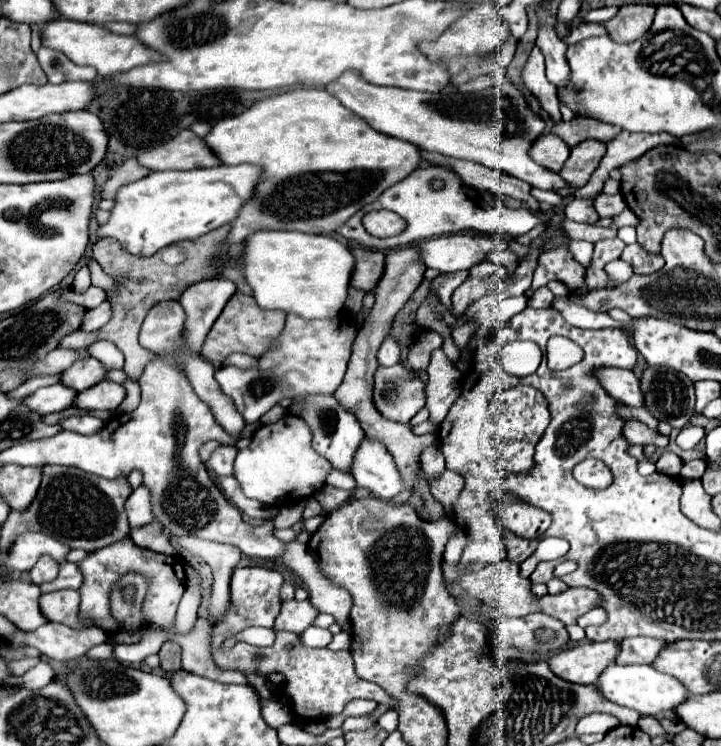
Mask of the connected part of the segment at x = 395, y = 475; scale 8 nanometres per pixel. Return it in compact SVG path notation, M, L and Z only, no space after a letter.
M365 437L355 451L351 475L355 477L357 487L369 489L381 499L393 499L405 491L405 481L397 471L391 453L381 441L371 437Z

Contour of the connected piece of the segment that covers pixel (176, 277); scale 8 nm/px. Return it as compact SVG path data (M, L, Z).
M223 225L211 233L205 233L201 237L197 237L195 241L179 241L177 249L179 249L179 259L177 263L167 263L165 257L161 259L161 251L157 251L153 257L129 257L129 253L125 253L115 241L97 241L95 243L95 259L101 263L103 271L115 281L115 291L107 291L107 301L111 303L111 311L113 317L109 319L109 323L105 323L101 327L101 331L95 333L83 333L83 331L73 331L67 337L61 339L59 347L61 349L71 349L71 351L81 351L83 347L89 347L91 343L99 341L99 339L107 339L111 343L115 343L123 355L125 355L125 367L123 371L133 377L139 379L145 365L155 357L151 351L143 349L137 341L139 335L139 327L147 315L147 311L157 305L159 301L167 301L167 299L177 299L181 295L181 291L185 287L189 287L189 283L197 283L201 279L209 279L209 277L225 277L231 279L237 289L241 293L249 293L249 285L245 285L245 279L241 277L241 245L227 245L225 243L225 235L227 235L229 227Z

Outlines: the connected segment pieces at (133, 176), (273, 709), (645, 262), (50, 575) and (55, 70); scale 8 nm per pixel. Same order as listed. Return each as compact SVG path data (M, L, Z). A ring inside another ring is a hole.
M125 159L123 165L119 165L119 167L113 171L113 175L105 181L105 185L103 185L103 189L101 189L101 197L103 197L103 199L113 199L115 193L117 193L117 189L119 189L121 185L131 183L131 181L137 181L137 179L145 177L147 173L149 173L149 171L147 171L147 169L141 169L135 159Z
M261 697L261 711L263 711L263 719L267 725L271 725L273 729L279 729L287 723L293 721L293 713L289 707L283 707L281 701L273 701L273 699L263 699Z
M637 243L627 245L621 259L627 261L633 267L635 275L651 275L651 273L657 273L663 267L663 257L661 255L653 257L653 255L645 253Z
M41 555L41 559L29 571L29 575L31 575L31 581L35 585L45 583L45 581L53 581L57 577L57 563L55 563L55 559L49 557L49 555Z
M41 47L37 53L39 65L45 71L49 83L65 83L65 81L93 81L97 77L95 69L73 65L63 53Z

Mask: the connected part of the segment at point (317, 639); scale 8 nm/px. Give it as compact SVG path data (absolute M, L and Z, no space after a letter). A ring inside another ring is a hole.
M311 625L309 629L305 629L305 631L301 633L303 645L313 647L313 649L315 649L315 647L327 647L327 645L331 643L331 639L333 639L333 635L331 635L329 629L315 627L315 625Z

